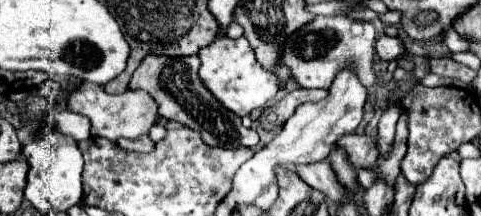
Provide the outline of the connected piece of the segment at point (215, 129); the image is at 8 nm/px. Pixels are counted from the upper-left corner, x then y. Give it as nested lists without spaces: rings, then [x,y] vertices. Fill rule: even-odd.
[[[145,55],[139,67],[135,69],[129,89],[145,89],[157,103],[159,103],[159,115],[165,119],[173,119],[183,123],[185,127],[199,131],[205,143],[219,145],[219,147],[255,147],[259,143],[259,135],[253,129],[245,129],[241,125],[241,117],[233,115],[231,111],[225,111],[209,91],[205,91],[205,85],[201,83],[197,75],[199,59],[197,55],[189,57],[167,57],[167,55]]]

